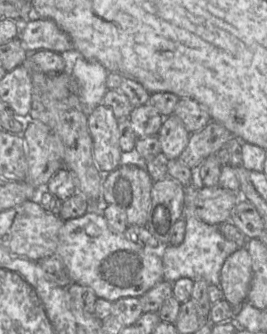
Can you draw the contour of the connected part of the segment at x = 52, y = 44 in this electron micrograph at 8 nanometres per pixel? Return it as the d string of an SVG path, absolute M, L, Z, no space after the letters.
M30 19L20 25L18 38L28 53L47 49L61 54L73 49L69 36L60 30L53 20Z

